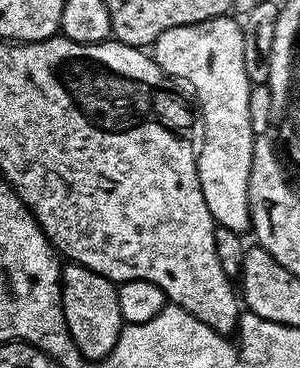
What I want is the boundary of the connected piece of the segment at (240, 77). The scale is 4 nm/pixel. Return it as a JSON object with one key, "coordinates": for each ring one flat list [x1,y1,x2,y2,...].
{"coordinates":[[216,16,214,20,163,30,151,45,151,55,166,76,177,82,186,80,197,95,201,124,205,127,205,137,199,140,197,173,203,198,207,198,207,210,211,210,220,227,245,234,251,228,249,175,254,134,247,111,251,85,243,67,241,25,236,19,229,19,233,18]]}

